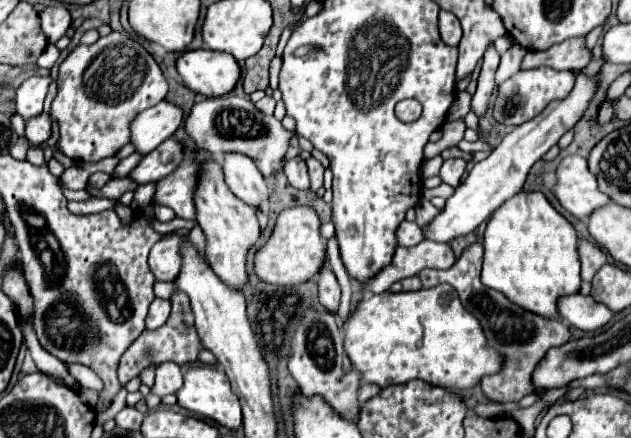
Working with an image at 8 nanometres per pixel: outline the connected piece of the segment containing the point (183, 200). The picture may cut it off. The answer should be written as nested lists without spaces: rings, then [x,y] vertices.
[[[182,164],[172,174],[156,182],[154,202],[168,206],[176,216],[194,220],[196,210],[192,208],[192,176],[196,176],[196,164]]]

